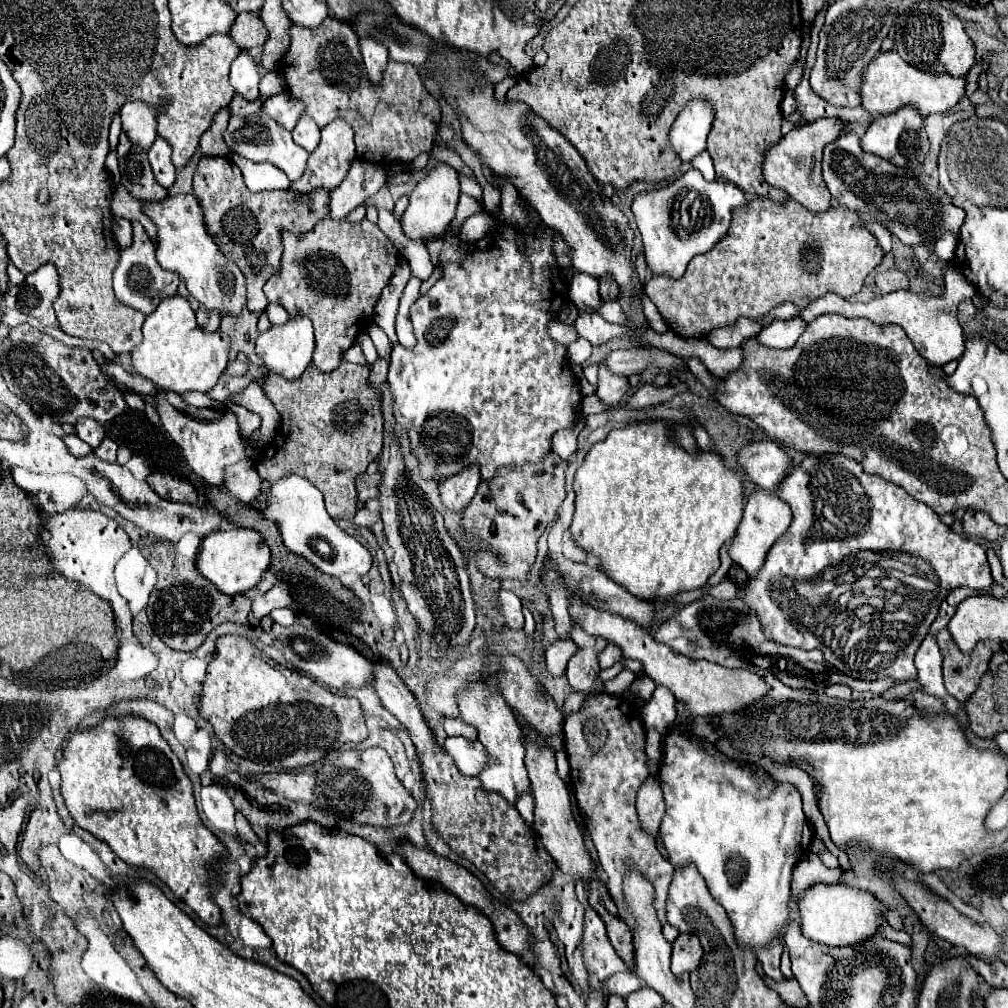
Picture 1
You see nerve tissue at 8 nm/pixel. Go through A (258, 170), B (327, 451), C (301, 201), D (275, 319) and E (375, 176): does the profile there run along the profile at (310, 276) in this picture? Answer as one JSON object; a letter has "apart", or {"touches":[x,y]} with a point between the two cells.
{"A":"apart","B":{"touches":[323,370]},"C":{"touches":[282,253]},"D":{"touches":[282,306]},"E":{"touches":[336,220]}}

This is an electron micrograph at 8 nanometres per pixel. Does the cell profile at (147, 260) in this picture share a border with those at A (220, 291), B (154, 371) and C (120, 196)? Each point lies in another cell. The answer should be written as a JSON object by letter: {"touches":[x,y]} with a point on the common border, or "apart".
{"A":{"touches":[162,267]},"B":{"touches":[159,302]},"C":{"touches":[144,230]}}

